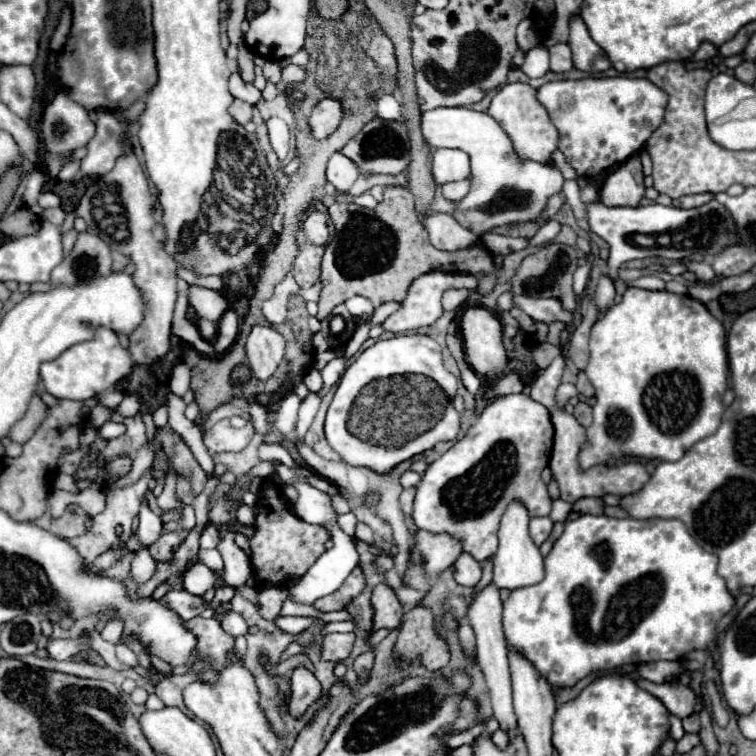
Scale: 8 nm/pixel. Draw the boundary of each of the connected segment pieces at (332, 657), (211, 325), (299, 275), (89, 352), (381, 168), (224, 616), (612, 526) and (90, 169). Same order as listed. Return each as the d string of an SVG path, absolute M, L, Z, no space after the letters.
M328 633L322 643L322 657L334 663L346 659L350 655L354 639L354 633Z
M198 317L198 319L196 319L196 327L198 327L202 339L206 339L206 341L214 341L214 339L216 339L218 325L216 325L214 321L208 321L208 319L204 319L204 317Z
M304 231L298 233L298 245L300 245L300 253L294 261L292 273L300 289L310 289L318 281L324 247L316 247L314 243L308 243L308 237L304 235Z
M96 329L94 341L84 341L66 349L54 361L48 361L40 367L40 377L50 395L56 399L72 399L72 401L86 401L90 397L100 395L106 389L112 389L120 379L132 373L132 357L128 349L120 345L120 339L110 329Z
M372 119L364 125L364 129L348 141L348 145L342 149L342 153L352 159L360 173L372 173L372 175L398 175L406 171L410 165L410 139L408 129L402 123L396 121L380 121Z
M224 611L224 613L216 613L222 629L226 633L230 633L232 637L240 637L240 635L246 635L248 633L248 625L246 621L242 619L242 615L234 613L234 611Z
M580 515L574 521L566 521L564 533L554 543L552 551L544 559L544 565L546 565L546 577L532 587L514 589L512 595L508 597L508 601L504 603L502 617L504 617L504 633L508 639L508 645L518 649L522 655L526 655L534 663L534 667L548 679L548 683L552 687L570 687L592 671L612 669L612 667L620 667L626 663L640 665L640 663L650 663L650 661L680 661L680 659L684 659L686 653L696 651L696 649L710 651L714 655L718 653L716 625L732 609L734 597L730 595L724 579L720 579L720 575L716 573L716 567L718 567L716 555L704 551L696 543L696 539L692 539L692 535L688 535L688 529L684 527L684 523L680 523L676 519L638 521L632 517L614 519L614 517L606 517L606 515Z
M96 109L98 121L96 121L96 135L86 145L88 155L80 163L80 171L74 177L74 181L80 181L84 177L100 177L106 175L112 167L116 157L120 157L126 149L122 145L122 133L124 125L116 121L116 117L106 109Z

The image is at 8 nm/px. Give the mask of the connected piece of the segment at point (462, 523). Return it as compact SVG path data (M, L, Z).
M524 393L504 395L490 401L490 405L480 413L476 423L468 429L466 437L456 441L442 457L438 457L422 475L422 481L416 485L414 511L412 519L418 529L428 533L448 533L460 541L462 551L470 553L476 561L484 561L496 553L498 547L498 525L500 519L512 501L524 503L530 517L550 515L552 499L548 497L546 485L542 481L542 471L550 461L554 443L554 427L544 405L532 401Z

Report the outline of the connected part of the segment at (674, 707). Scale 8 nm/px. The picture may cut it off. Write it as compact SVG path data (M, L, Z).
M638 679L636 683L642 689L650 691L654 697L658 697L666 705L666 709L680 719L686 719L696 711L696 693L690 687L682 685L680 681L668 681L668 683L656 685L646 679Z

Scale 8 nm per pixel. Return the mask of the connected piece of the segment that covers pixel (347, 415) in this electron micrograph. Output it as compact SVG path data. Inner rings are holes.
M400 335L378 341L342 373L326 413L326 441L342 461L388 473L394 465L432 449L436 443L456 439L460 431L460 413L452 405L456 389L458 377L442 365L442 347L434 339ZM410 441L414 447L406 447Z

